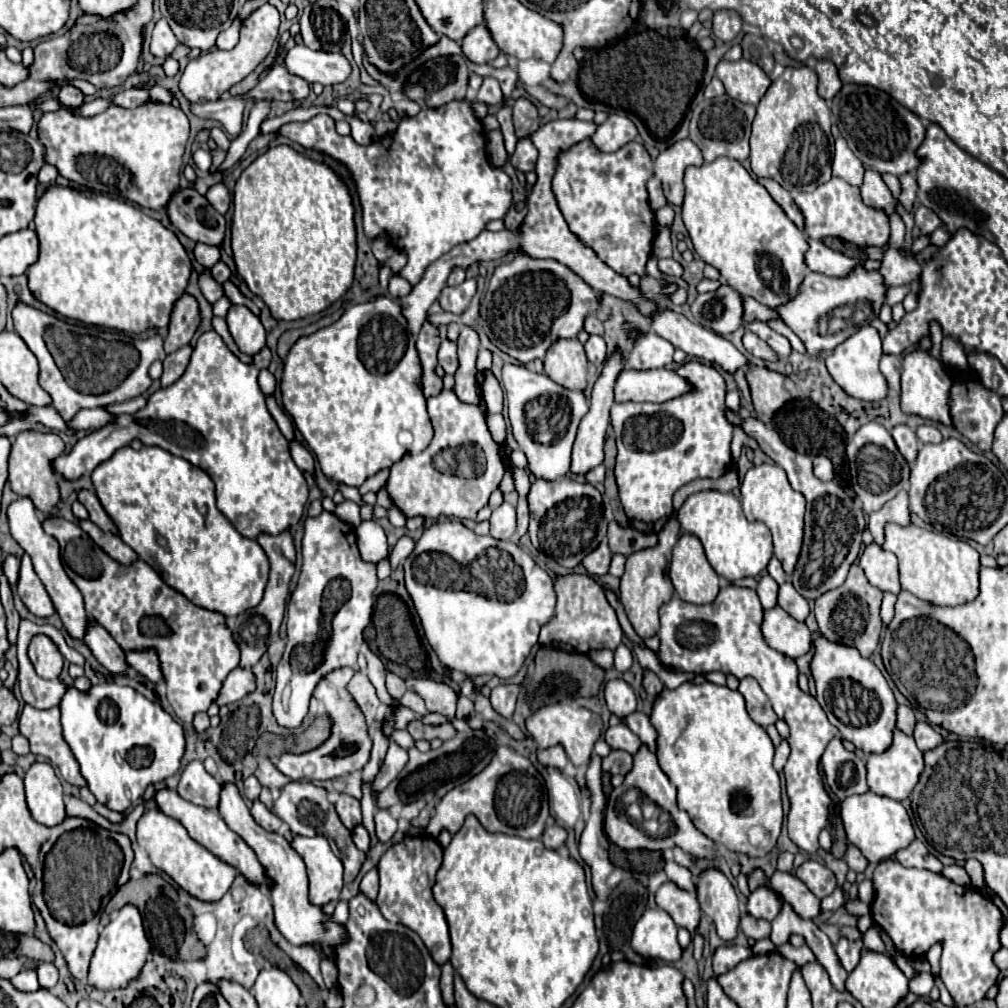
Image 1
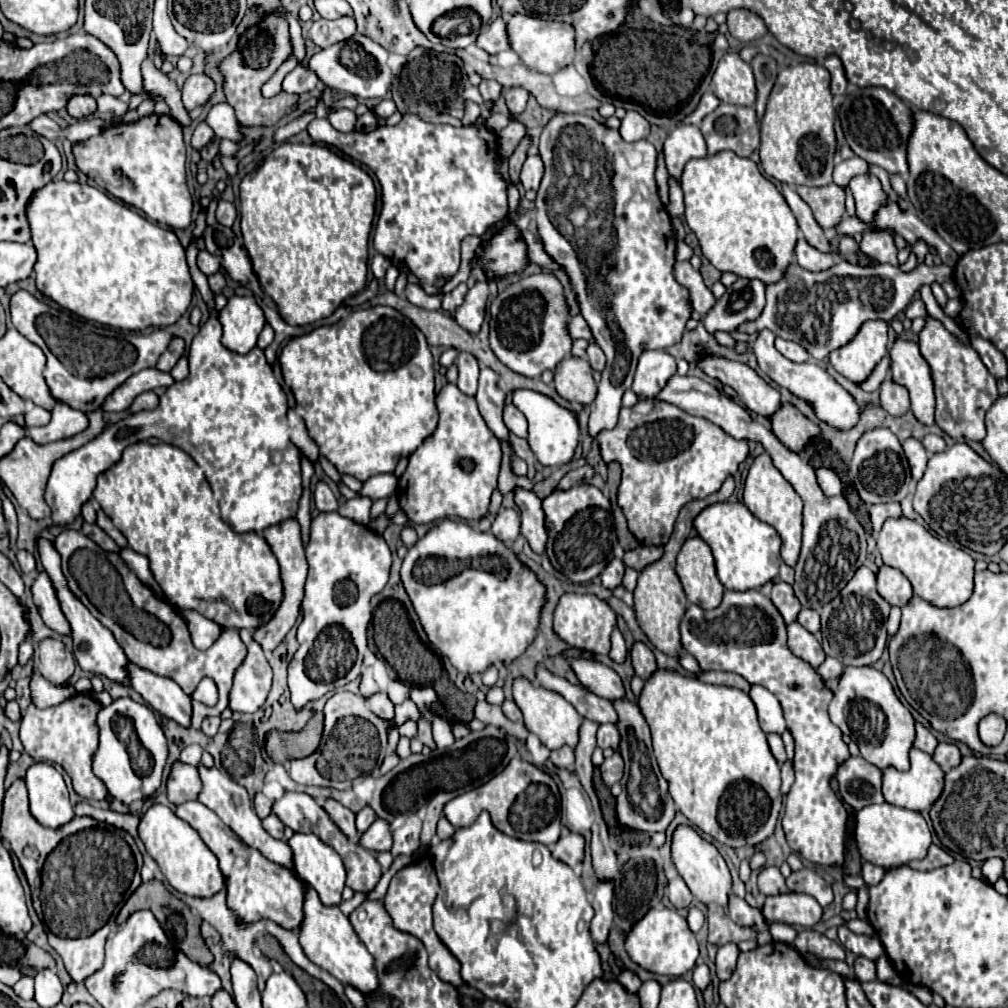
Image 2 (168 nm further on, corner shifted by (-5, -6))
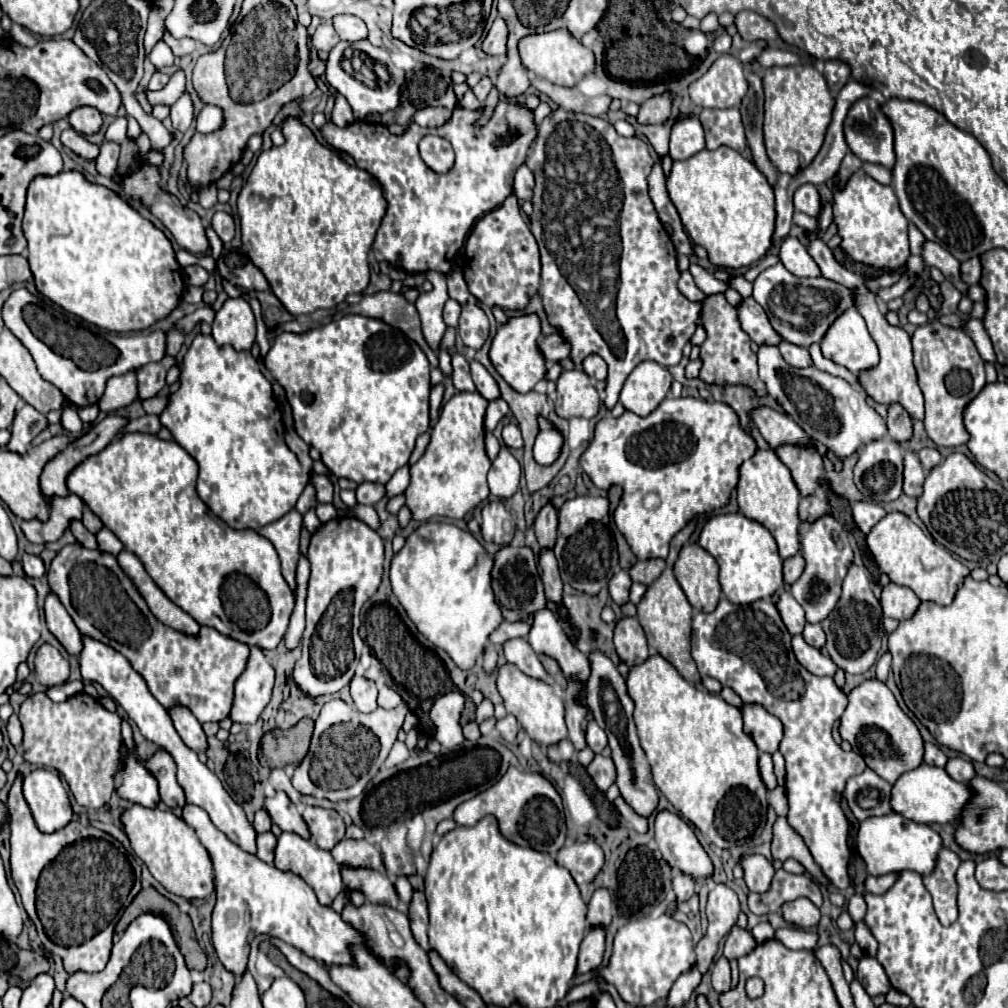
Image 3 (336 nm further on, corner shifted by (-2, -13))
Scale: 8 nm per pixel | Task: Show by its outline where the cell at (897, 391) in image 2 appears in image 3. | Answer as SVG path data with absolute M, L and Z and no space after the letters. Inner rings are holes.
M891 404L889 406L887 428L889 428L889 436L895 442L907 442L913 436L913 422L911 422L907 412L899 404Z

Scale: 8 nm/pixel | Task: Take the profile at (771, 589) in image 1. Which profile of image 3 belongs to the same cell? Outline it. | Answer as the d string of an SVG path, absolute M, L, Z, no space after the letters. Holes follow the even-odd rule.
M785 592L785 594L779 598L777 610L779 610L779 614L781 614L781 618L783 618L783 622L785 622L785 626L787 626L787 630L789 630L791 636L803 632L803 628L805 628L805 624L807 624L805 612L803 612L803 608L799 606L799 602L797 602L791 594Z

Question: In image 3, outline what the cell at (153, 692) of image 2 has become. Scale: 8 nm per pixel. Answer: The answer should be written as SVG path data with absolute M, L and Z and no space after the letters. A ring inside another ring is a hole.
M175 706L169 710L171 720L175 724L175 730L179 732L181 740L195 752L205 752L207 750L207 736L197 722L197 718L183 706Z

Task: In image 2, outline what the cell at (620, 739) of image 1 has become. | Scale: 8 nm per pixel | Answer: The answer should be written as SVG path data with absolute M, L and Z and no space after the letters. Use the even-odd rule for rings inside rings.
M612 723L600 725L600 729L598 729L598 747L600 747L600 749L610 747L610 749L618 751L618 745L620 745L620 743L622 743L622 737L620 737L616 725L612 725Z

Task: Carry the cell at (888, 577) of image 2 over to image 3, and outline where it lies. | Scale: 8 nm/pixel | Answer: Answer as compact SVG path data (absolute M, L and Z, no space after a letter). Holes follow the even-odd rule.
M887 584L881 592L881 606L883 606L885 616L895 618L899 622L911 618L917 612L919 604L921 600L917 598L917 594L905 586Z

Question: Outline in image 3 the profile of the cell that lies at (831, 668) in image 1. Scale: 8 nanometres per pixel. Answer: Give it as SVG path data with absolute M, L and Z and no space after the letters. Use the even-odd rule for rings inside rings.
M865 680L849 694L849 704L841 716L841 738L861 754L871 770L895 784L895 780L923 762L923 738L915 722L899 708L893 692L879 680Z

